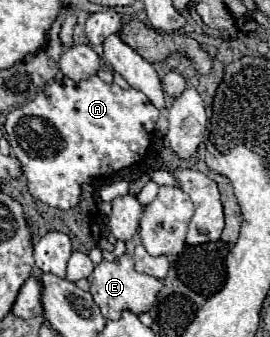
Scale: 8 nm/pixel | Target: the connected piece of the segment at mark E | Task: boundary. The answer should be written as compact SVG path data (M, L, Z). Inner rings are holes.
M122 254L120 260L102 260L90 274L88 282L90 282L90 294L94 296L96 306L102 310L102 314L108 320L118 320L124 310L130 310L136 316L148 312L154 306L156 296L164 286L162 280L136 272L134 260L128 254Z

